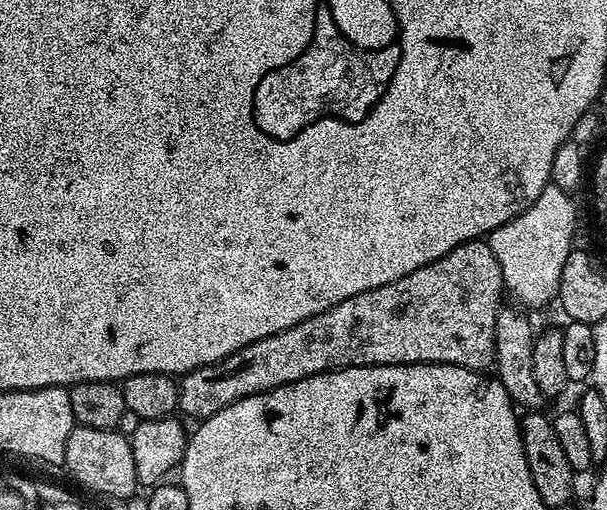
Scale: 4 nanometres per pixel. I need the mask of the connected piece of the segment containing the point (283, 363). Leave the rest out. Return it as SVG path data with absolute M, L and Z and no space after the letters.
M483 239L462 243L457 245L457 249L445 253L445 257L421 269L413 269L413 273L401 277L401 281L357 293L325 313L317 313L261 341L253 341L245 345L245 349L237 349L237 353L225 357L219 363L193 369L178 380L179 411L183 415L192 415L195 421L202 421L250 395L320 375L323 371L339 371L343 367L448 363L470 371L486 372L495 362L495 326L497 313L504 302L503 297L505 288L502 269L489 243Z

